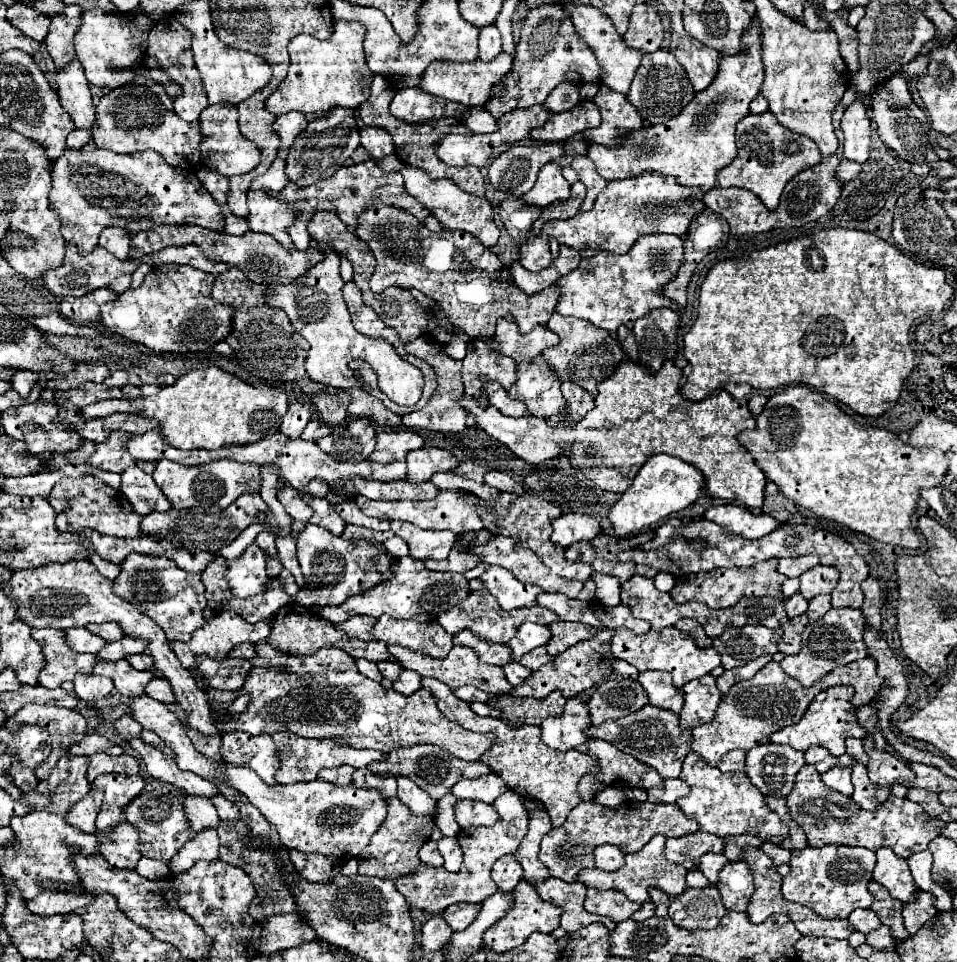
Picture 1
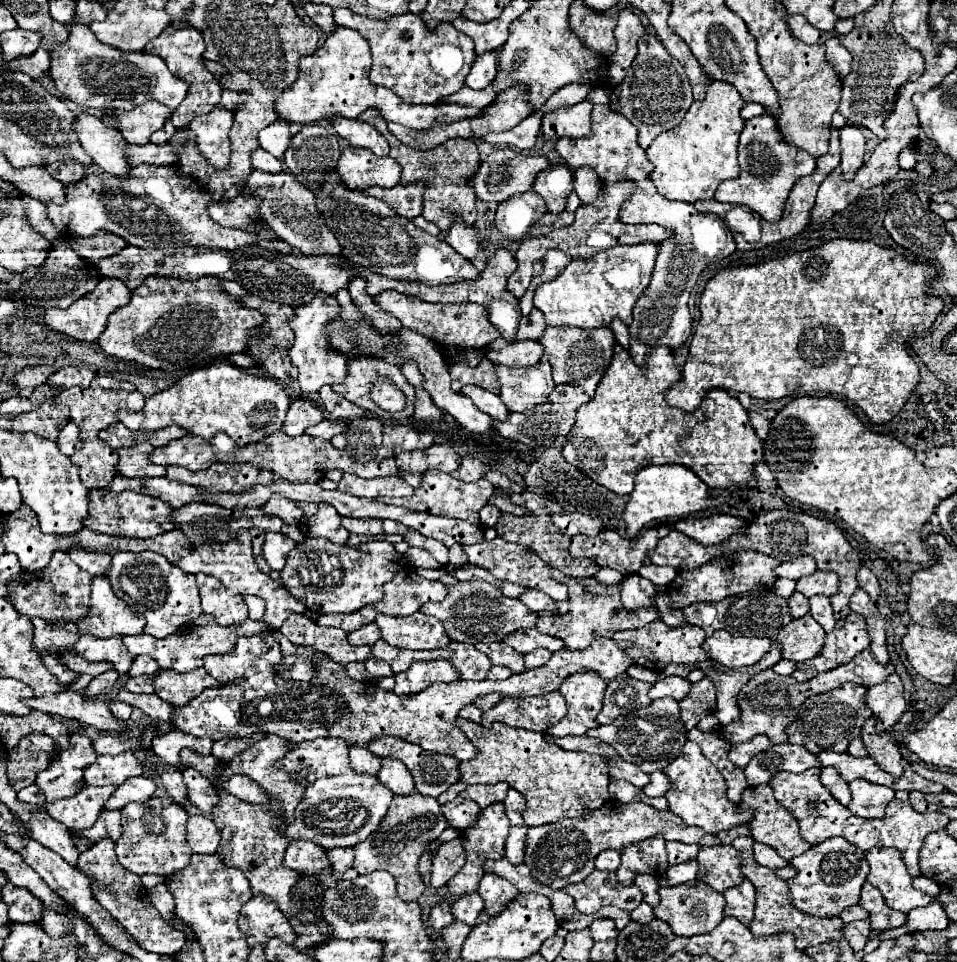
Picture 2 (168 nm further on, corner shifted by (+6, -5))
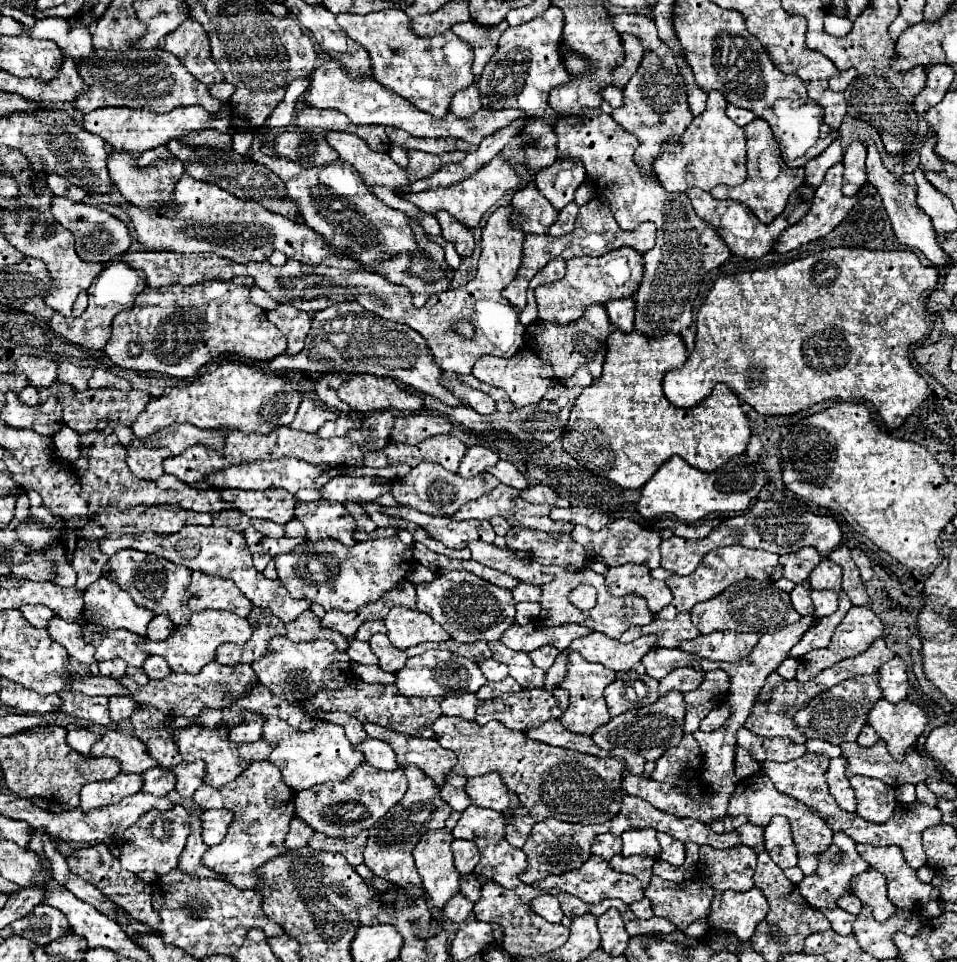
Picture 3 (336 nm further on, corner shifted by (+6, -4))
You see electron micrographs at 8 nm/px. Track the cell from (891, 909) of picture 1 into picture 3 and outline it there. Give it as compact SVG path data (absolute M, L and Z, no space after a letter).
M869 867L867 871L853 877L851 887L855 895L873 909L873 915L877 921L883 923L885 919L889 919L889 915L893 915L895 905L887 897L887 881L883 873Z

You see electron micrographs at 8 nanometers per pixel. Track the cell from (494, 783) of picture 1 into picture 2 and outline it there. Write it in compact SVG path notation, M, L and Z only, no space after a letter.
M497 782L497 784L487 784L487 786L467 786L459 796L475 800L481 808L487 808L489 804L503 802L505 794L509 790L509 784Z

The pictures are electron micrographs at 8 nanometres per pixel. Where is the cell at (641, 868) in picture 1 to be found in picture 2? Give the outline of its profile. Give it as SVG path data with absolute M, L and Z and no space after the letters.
M653 836L621 852L621 866L617 870L617 880L623 886L629 886L639 874L651 874L653 878L661 878L665 876L667 868L669 862L665 852L665 840L661 840L661 836Z

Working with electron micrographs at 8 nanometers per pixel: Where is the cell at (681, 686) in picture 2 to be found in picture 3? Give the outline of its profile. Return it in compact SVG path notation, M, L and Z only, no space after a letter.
M693 667L673 669L669 675L665 675L659 681L659 693L665 695L671 689L677 689L677 691L683 691L683 693L693 691L697 685L701 685L703 677L705 677L705 671L701 671L701 669L693 669Z

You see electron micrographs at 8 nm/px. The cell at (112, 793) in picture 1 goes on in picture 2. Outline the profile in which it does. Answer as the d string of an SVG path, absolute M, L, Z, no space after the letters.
M145 776L125 780L107 800L105 810L121 810L127 802L145 802L155 792L155 782Z

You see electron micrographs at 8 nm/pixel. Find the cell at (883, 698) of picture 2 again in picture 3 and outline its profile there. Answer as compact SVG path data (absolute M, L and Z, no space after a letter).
M893 657L891 661L883 663L879 669L881 675L881 689L883 689L883 697L889 699L891 703L897 703L901 699L907 697L907 669L901 657Z

